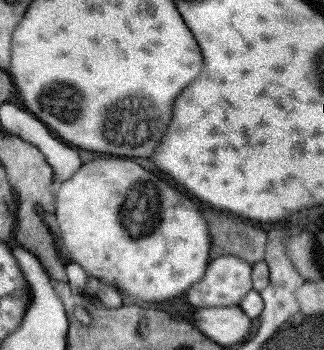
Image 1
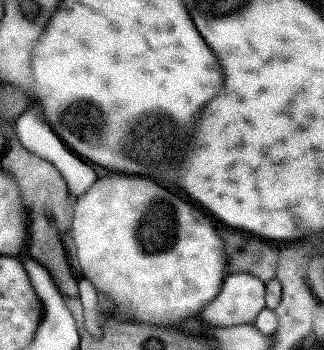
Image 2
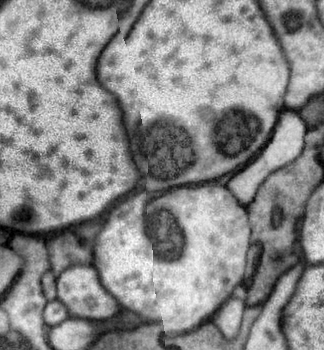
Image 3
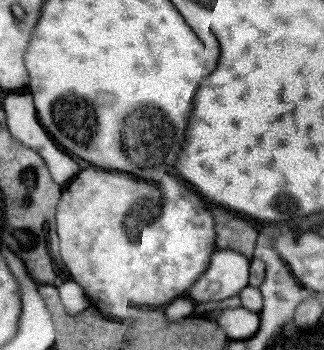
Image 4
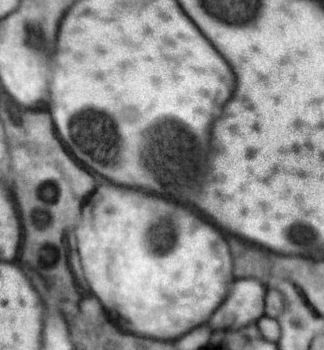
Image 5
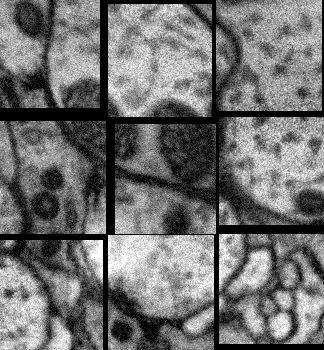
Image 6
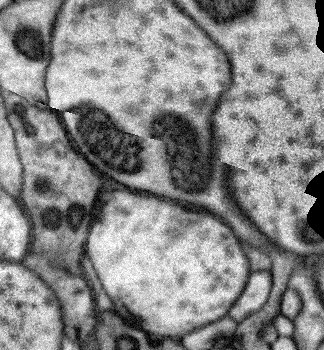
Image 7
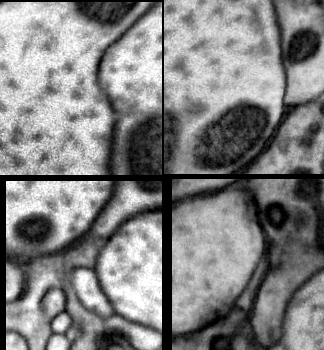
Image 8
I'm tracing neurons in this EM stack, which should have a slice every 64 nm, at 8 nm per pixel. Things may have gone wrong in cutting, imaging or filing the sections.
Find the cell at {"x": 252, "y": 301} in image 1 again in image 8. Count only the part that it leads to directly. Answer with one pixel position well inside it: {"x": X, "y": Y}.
{"x": 61, "y": 323}

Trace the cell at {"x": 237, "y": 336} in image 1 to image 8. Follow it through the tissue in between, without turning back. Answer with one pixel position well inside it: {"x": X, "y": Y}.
{"x": 56, "y": 347}

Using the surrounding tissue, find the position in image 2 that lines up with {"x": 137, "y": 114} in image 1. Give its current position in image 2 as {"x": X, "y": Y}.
{"x": 153, "y": 130}

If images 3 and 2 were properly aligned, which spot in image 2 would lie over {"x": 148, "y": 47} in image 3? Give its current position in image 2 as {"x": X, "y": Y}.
{"x": 176, "y": 39}

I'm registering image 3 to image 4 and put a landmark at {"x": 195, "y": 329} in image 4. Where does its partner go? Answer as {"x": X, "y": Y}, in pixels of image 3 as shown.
{"x": 107, "y": 345}

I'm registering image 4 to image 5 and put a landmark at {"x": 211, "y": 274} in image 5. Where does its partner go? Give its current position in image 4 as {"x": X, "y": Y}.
{"x": 196, "y": 243}

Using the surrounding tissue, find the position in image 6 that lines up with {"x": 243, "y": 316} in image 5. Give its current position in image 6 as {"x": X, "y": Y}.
{"x": 254, "y": 286}

